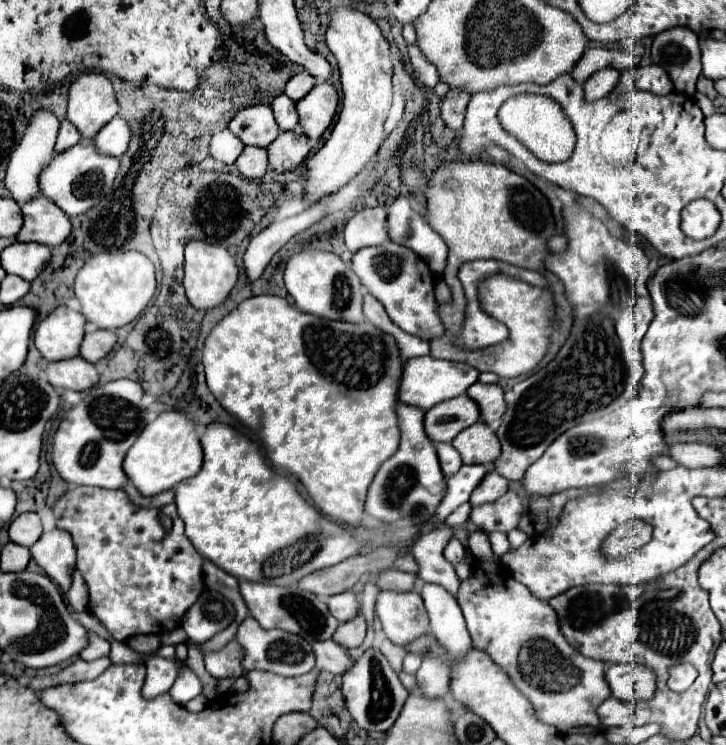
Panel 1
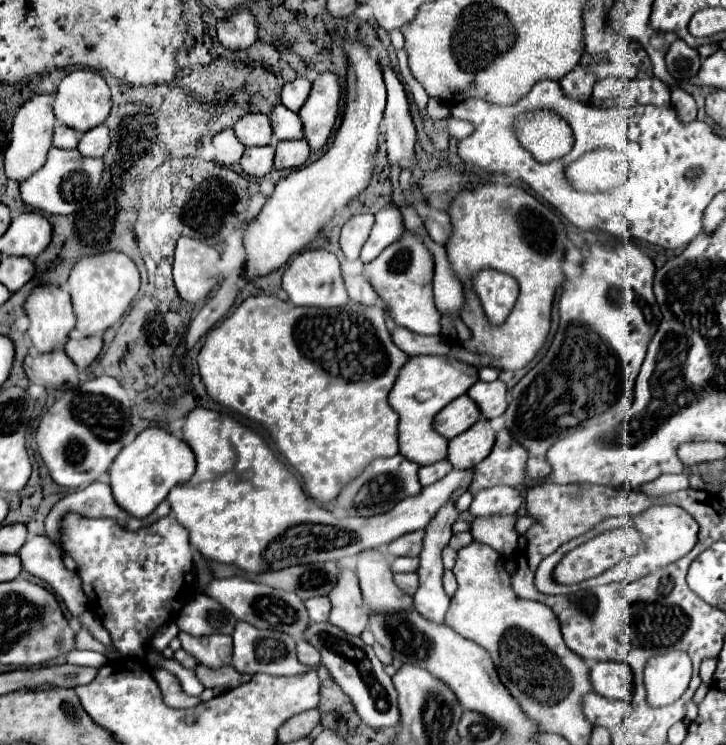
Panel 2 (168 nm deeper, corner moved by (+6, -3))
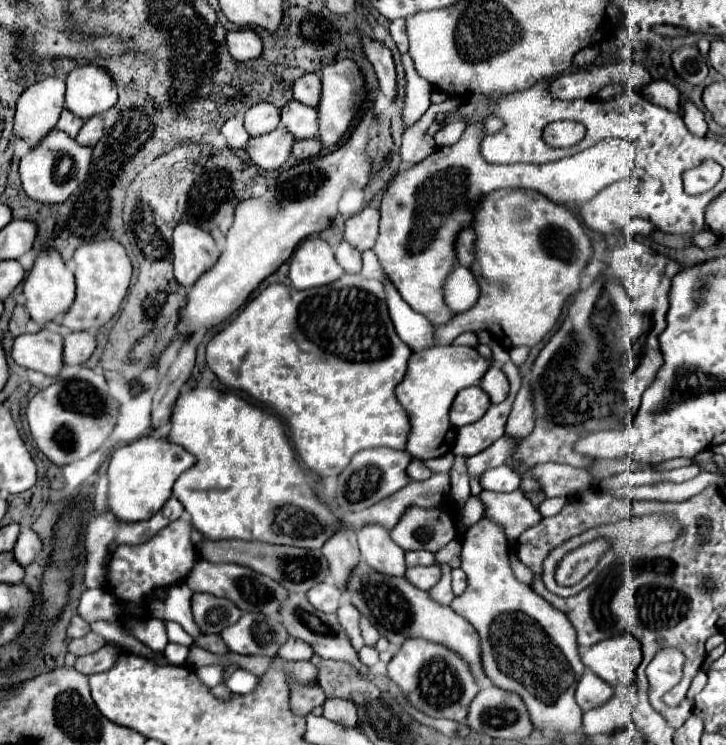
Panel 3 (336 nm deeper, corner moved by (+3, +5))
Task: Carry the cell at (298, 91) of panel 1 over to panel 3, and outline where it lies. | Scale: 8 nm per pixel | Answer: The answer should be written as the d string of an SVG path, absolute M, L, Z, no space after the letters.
M307 73L299 77L293 85L293 99L301 101L303 105L317 107L321 99L321 77L319 73Z

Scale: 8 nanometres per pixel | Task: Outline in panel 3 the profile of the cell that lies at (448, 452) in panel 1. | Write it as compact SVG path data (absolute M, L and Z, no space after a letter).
M413 459L407 467L407 475L409 475L409 479L427 479L431 475L431 471L421 461Z

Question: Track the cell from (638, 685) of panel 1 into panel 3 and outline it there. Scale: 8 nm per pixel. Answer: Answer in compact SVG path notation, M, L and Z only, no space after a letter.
M631 633L603 639L581 653L583 665L611 687L629 687L635 683L641 659L643 651L639 639L631 637Z

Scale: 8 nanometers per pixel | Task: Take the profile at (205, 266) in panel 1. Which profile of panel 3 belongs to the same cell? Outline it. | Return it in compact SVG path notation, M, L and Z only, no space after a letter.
M179 223L173 231L173 267L175 279L183 287L191 287L215 261L219 249L213 237L197 225Z

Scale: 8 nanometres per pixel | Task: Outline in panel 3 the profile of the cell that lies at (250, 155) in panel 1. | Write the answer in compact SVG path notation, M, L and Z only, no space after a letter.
M277 127L267 135L249 139L247 153L257 167L265 171L275 171L291 157L293 143L295 143L295 137L285 127Z

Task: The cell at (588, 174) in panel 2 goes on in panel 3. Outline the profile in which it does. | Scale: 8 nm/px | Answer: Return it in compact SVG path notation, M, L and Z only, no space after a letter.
M471 123L461 139L451 147L439 147L429 157L425 157L421 163L397 173L389 187L383 193L381 199L381 225L379 225L379 237L373 247L377 253L385 273L389 275L391 283L399 289L405 303L411 305L417 313L423 313L429 317L435 325L445 325L445 321L451 321L455 313L445 305L443 299L443 283L447 275L453 271L457 257L455 257L455 241L463 227L473 225L475 209L479 207L479 201L485 193L491 193L495 189L533 189L537 193L543 193L553 203L559 203L571 211L575 211L581 203L587 203L591 197L595 197L601 189L607 185L621 181L631 175L635 165L635 147L623 139L605 139L591 149L585 149L565 161L555 163L534 164L534 163L513 163L513 165L493 165L487 163L479 151L479 145L485 137L483 123Z

